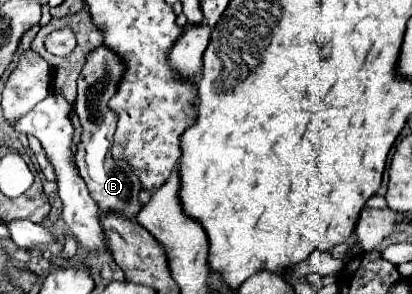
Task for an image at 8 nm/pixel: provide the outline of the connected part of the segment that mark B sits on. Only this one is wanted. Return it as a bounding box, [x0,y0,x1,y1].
[75,45,143,219]

